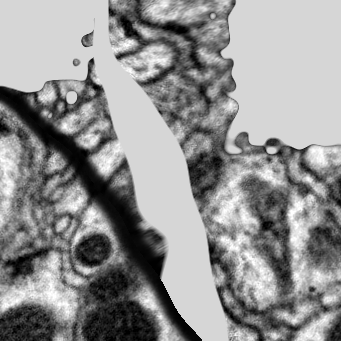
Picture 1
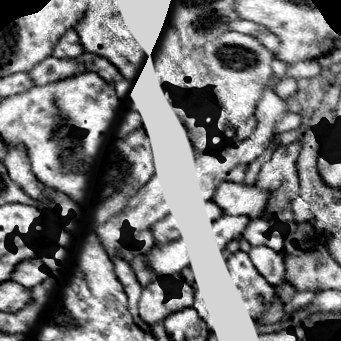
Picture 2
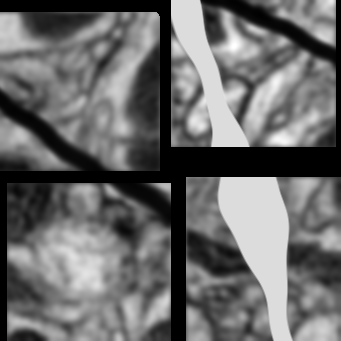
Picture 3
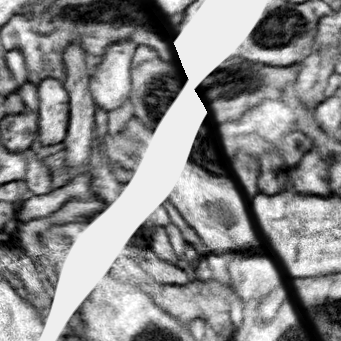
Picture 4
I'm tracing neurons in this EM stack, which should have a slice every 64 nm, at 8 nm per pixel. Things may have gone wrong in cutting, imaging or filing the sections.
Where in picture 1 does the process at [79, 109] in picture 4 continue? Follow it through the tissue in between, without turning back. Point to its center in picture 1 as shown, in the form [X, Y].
[70, 123]

